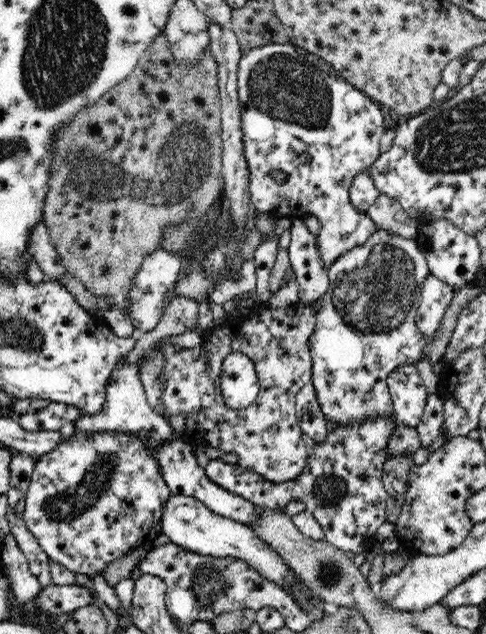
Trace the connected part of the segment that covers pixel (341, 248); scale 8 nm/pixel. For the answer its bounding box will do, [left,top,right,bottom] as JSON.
[238,42,388,268]

